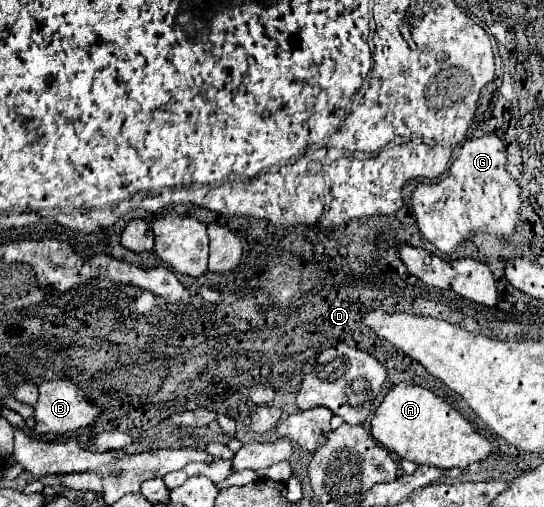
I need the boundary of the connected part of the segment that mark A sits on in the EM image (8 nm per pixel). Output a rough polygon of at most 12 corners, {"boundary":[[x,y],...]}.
{"boundary":[[394,385],[372,437],[400,459],[466,469],[490,455],[450,403]]}

